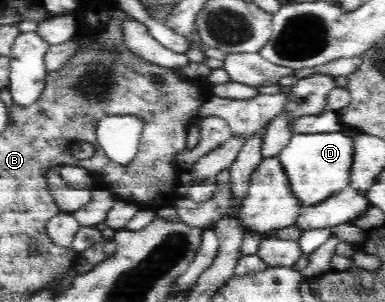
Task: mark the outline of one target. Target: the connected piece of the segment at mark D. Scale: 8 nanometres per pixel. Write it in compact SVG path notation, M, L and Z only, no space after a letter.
M339 132L297 134L291 136L287 146L279 152L285 176L289 179L289 190L301 208L315 206L328 196L350 186L350 168L353 164L353 137Z

